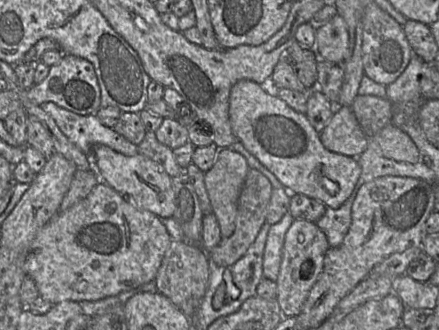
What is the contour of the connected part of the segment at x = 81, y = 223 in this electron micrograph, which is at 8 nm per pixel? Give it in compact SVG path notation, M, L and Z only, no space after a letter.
M100 180L85 198L67 210L58 212L38 231L27 255L24 270L34 280L39 295L53 305L62 301L97 301L155 280L171 240L158 216L139 209Z

